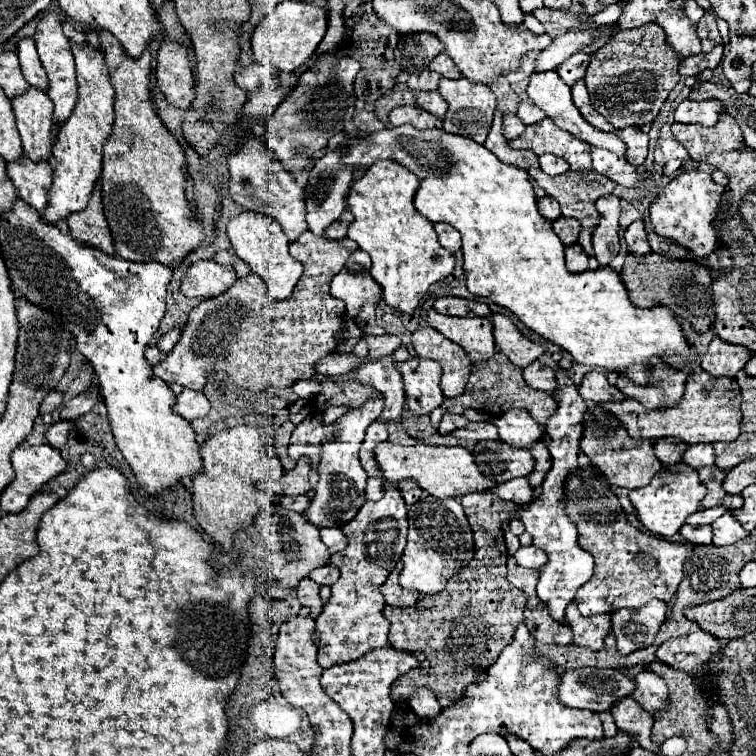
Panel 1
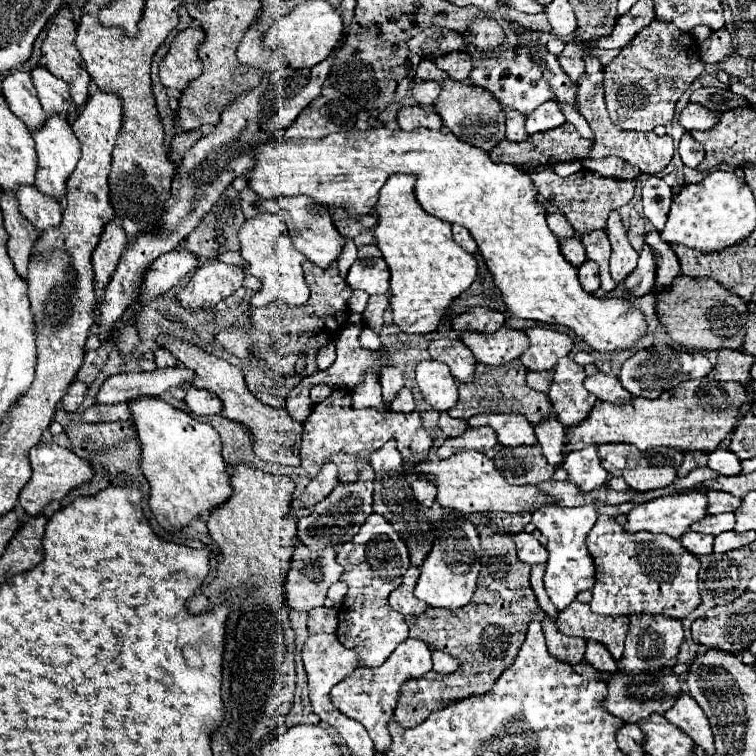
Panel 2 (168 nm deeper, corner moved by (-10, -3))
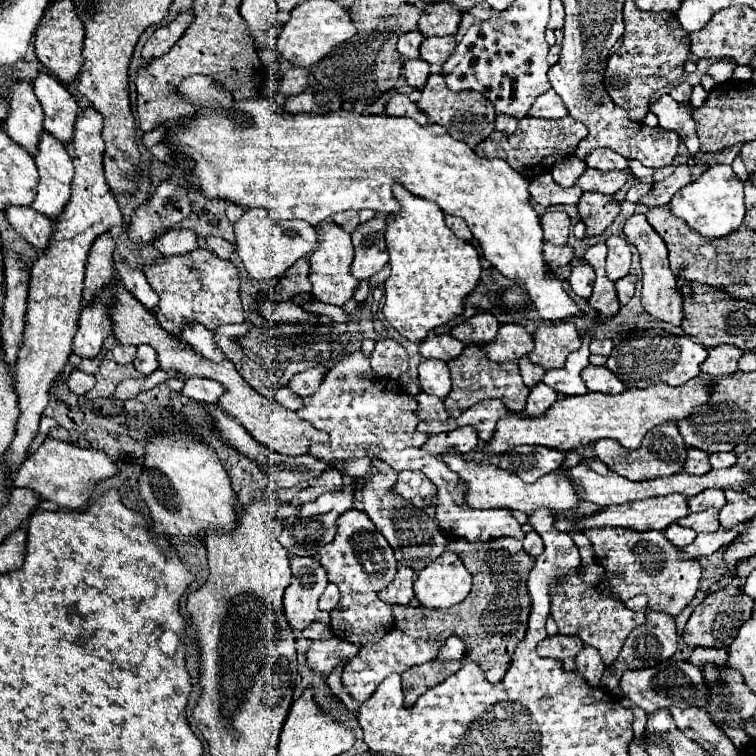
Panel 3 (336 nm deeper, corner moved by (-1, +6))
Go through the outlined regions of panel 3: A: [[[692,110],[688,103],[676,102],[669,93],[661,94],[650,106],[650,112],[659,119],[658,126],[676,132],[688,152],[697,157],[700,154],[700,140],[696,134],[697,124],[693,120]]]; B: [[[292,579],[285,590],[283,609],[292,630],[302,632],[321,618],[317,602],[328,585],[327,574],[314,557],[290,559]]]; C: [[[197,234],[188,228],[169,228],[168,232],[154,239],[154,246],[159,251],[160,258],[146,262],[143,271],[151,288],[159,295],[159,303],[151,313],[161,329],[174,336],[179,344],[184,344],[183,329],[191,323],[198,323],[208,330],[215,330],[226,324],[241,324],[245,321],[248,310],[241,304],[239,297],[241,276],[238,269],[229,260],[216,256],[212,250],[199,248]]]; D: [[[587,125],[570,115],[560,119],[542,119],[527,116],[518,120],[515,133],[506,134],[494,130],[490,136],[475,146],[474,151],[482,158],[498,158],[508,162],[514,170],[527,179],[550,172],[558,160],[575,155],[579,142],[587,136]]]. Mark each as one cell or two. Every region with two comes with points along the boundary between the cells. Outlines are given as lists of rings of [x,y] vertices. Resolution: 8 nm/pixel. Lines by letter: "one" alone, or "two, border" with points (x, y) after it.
A: one
B: one
C: two, border (198, 248), (196, 247), (186, 253), (162, 256)
D: one

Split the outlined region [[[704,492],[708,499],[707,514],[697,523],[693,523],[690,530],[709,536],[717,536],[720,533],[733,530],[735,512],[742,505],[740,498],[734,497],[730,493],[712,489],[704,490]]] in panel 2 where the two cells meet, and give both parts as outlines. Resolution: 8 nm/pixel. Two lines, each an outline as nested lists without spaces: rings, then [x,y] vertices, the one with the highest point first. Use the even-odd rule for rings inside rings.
[[[704,490],[708,499],[707,514],[719,514],[727,512],[736,512],[742,505],[739,497],[734,497],[730,493],[715,490]]]
[[[735,512],[706,514],[703,519],[693,523],[690,530],[697,533],[705,533],[709,536],[717,536],[720,533],[733,530],[735,526]]]

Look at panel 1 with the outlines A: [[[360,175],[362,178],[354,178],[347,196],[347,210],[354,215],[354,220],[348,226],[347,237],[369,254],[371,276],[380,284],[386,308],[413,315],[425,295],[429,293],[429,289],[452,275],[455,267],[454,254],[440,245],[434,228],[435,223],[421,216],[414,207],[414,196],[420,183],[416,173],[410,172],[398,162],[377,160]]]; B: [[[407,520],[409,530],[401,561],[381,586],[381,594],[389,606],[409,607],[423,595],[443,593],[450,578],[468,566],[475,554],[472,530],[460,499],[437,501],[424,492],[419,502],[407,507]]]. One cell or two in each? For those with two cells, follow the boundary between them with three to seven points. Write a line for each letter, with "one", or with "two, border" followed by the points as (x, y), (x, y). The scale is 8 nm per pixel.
A: one
B: two, border (402, 561), (398, 582), (404, 588), (413, 589), (421, 596)

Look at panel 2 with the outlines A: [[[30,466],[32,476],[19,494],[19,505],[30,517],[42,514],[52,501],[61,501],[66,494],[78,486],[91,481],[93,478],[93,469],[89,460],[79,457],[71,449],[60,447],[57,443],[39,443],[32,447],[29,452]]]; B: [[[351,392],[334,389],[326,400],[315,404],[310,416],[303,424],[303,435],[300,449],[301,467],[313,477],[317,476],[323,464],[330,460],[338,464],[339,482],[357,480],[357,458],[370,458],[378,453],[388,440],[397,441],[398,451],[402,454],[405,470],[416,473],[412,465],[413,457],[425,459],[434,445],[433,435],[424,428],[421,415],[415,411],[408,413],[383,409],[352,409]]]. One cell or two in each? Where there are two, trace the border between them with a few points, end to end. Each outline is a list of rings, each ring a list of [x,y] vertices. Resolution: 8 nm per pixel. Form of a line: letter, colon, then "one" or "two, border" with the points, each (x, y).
A: one
B: one

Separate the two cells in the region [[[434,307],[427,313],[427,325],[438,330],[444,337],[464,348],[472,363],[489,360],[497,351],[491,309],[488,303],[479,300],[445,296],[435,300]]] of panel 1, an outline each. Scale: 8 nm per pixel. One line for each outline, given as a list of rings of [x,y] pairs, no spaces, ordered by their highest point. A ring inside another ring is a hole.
[[[445,296],[435,300],[433,309],[445,316],[457,317],[491,317],[488,303],[479,300]]]
[[[431,309],[426,319],[427,325],[462,346],[472,363],[489,360],[498,350],[491,317],[445,316]]]

